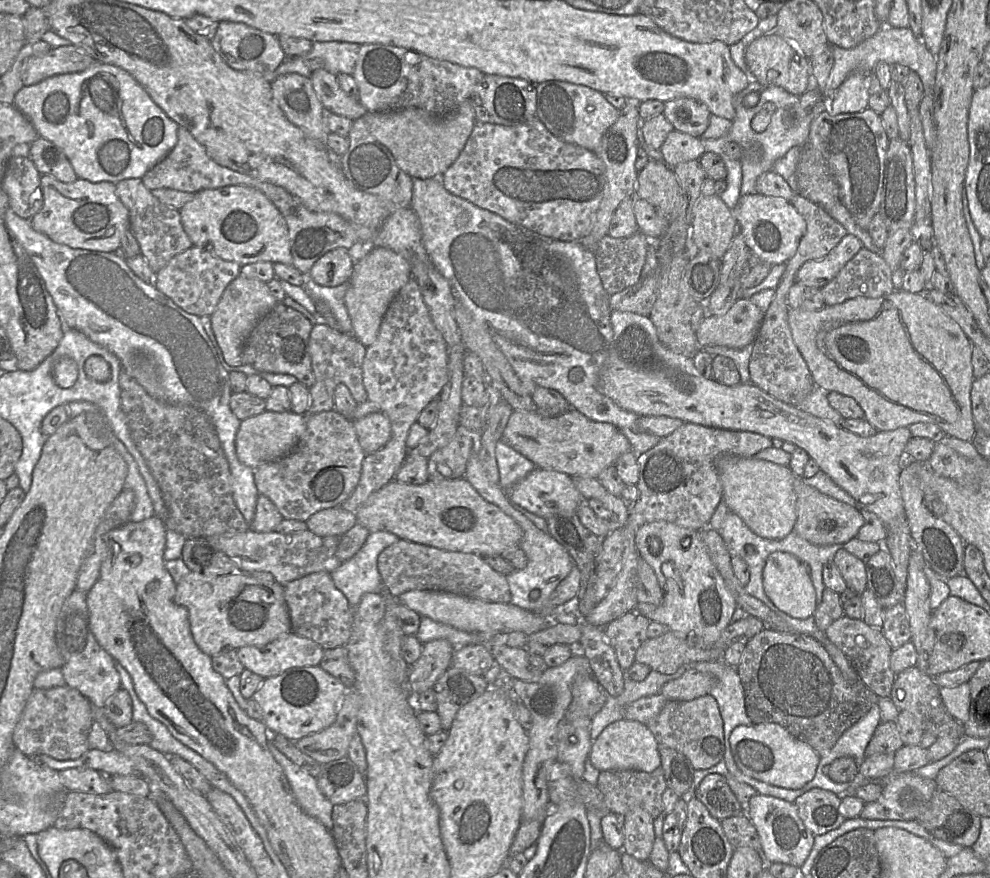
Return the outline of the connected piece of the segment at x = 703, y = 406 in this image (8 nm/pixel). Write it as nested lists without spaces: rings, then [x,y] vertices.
[[[613,311],[611,314],[611,326],[613,329],[613,339],[608,350],[606,362],[599,374],[597,386],[598,390],[604,396],[611,399],[619,407],[627,411],[633,412],[638,416],[668,416],[678,418],[684,421],[684,423],[694,423],[698,425],[728,430],[750,431],[762,434],[771,439],[779,438],[784,442],[793,443],[796,446],[804,449],[809,454],[810,458],[817,462],[821,471],[824,471],[839,487],[841,487],[843,490],[849,493],[858,502],[858,504],[860,505],[860,509],[867,510],[877,515],[878,518],[886,525],[886,527],[888,526],[891,520],[895,518],[904,518],[904,516],[906,517],[905,508],[903,505],[900,491],[900,475],[903,467],[905,466],[905,461],[907,459],[910,459],[905,454],[905,447],[909,440],[912,438],[912,434],[909,428],[901,427],[893,431],[878,431],[875,435],[870,437],[859,436],[857,434],[843,429],[842,427],[836,425],[833,422],[829,422],[824,419],[818,418],[812,415],[811,413],[805,412],[795,406],[779,401],[778,399],[761,390],[753,383],[740,383],[734,386],[727,386],[716,381],[714,378],[705,378],[695,367],[693,358],[677,354],[662,344],[658,337],[656,327],[649,316],[633,312]]]

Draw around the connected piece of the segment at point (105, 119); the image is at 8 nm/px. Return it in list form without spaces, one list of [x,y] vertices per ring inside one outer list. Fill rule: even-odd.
[[[94,62],[82,72],[55,75],[30,86],[23,86],[13,105],[34,125],[39,136],[58,146],[69,159],[78,178],[90,182],[117,183],[142,178],[176,145],[179,125],[151,99],[127,71],[110,64]]]

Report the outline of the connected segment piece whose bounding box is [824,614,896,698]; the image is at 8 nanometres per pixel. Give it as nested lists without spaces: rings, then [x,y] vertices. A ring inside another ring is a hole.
[[[845,614],[831,623],[824,632],[826,638],[836,645],[851,662],[860,679],[879,698],[890,698],[896,674],[890,667],[893,651],[882,630],[874,628],[864,620],[854,619]]]

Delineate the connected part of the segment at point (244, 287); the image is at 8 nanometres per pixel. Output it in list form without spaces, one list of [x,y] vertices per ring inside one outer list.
[[[238,275],[222,293],[222,296],[211,314],[211,324],[223,356],[231,366],[243,364],[242,351],[246,338],[278,301],[270,292],[267,284],[255,278]]]

